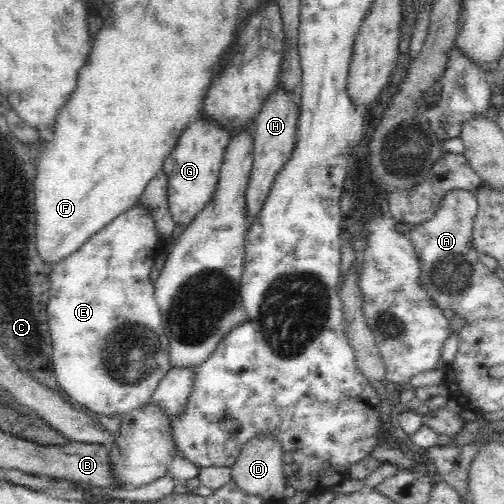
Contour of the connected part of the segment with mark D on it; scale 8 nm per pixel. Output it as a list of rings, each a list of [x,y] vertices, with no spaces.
[[[259,433],[244,444],[236,463],[231,467],[233,480],[244,492],[262,499],[282,499],[286,484],[283,472],[284,451],[280,441],[272,433]]]

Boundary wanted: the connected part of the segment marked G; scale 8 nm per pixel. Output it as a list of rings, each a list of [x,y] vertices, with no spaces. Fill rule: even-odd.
[[[200,117],[200,120],[178,136],[176,146],[164,158],[162,169],[167,176],[168,210],[176,226],[188,227],[194,217],[213,199],[231,137],[222,125],[210,123]]]

